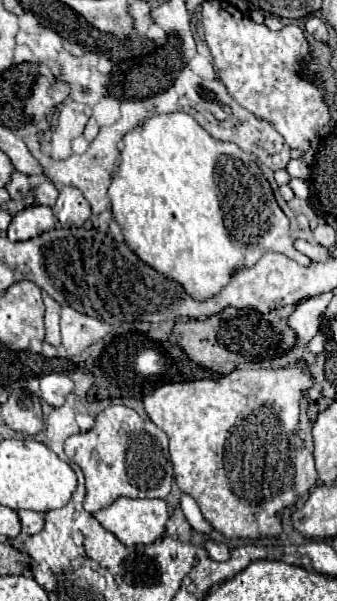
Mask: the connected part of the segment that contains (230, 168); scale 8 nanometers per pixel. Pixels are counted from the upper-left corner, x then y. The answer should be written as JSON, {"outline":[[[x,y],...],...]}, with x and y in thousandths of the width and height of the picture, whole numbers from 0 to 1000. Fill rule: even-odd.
{"outline":[[[516,186],[516,190],[475,190],[475,193],[451,193],[451,196],[433,196],[415,210],[404,210],[398,216],[386,216],[374,226],[368,226],[368,250],[362,250],[362,270],[356,270],[356,283],[344,290],[332,290],[332,306],[320,313],[320,329],[326,329],[326,346],[332,346],[332,356],[338,356],[338,366],[356,373],[362,379],[362,389],[374,396],[374,406],[392,419],[409,423],[409,429],[421,436],[433,436],[439,443],[451,443],[457,449],[493,456],[499,463],[534,469],[546,476],[546,483],[582,496],[582,499],[617,499],[629,493],[641,493],[677,469],[682,469],[682,459],[706,449],[706,446],[736,446],[736,443],[754,443],[789,419],[813,416],[813,419],[837,419],[872,433],[884,433],[890,439],[920,439],[920,429],[878,419],[872,409],[866,409],[866,399],[861,399],[861,389],[855,389],[855,363],[849,356],[831,349],[831,343],[819,339],[813,333],[813,323],[807,323],[807,313],[795,306],[795,300],[783,296],[777,283],[766,280],[760,266],[718,253],[700,240],[688,236],[653,236],[641,230],[629,230],[582,200],[576,193],[552,190],[552,186]]]}

